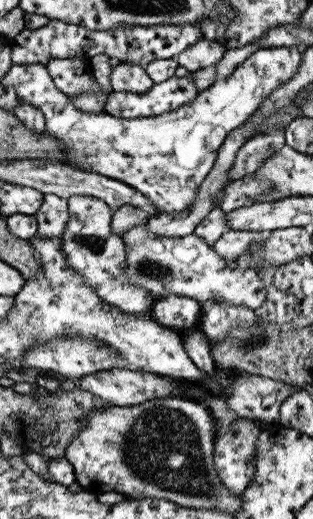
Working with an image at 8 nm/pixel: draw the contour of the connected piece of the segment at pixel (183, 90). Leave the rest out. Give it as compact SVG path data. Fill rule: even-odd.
M191 75L173 76L163 83L154 84L145 93L112 91L106 98L103 111L121 118L157 116L175 111L177 107L191 103L200 92Z

